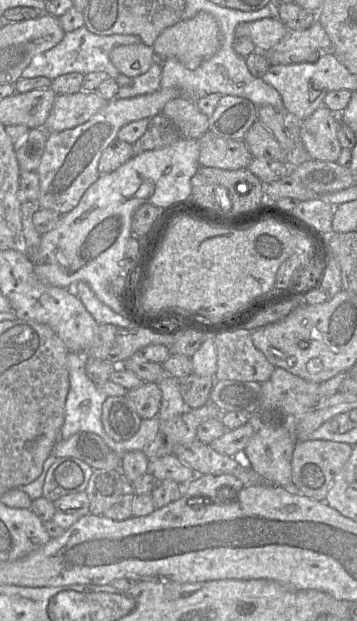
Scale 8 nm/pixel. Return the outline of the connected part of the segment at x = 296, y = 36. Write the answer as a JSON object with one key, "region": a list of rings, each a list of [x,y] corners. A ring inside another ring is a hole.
{"region":[[[317,20],[306,30],[288,31],[287,35],[268,52],[263,52],[274,65],[313,62],[322,55],[333,54],[332,42]]]}

